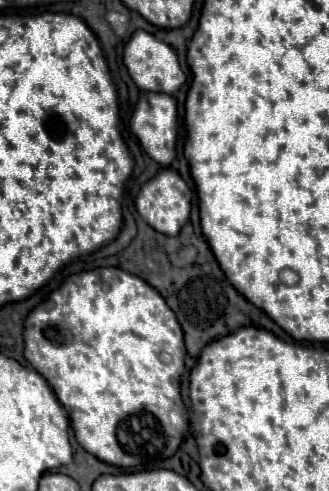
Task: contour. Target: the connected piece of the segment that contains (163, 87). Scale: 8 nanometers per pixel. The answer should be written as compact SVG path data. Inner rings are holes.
M136 30L132 34L132 38L128 40L128 44L124 48L124 64L128 68L130 78L138 84L140 90L174 94L186 82L186 74L180 68L176 52L166 42L158 40L156 36L152 36L146 30Z

